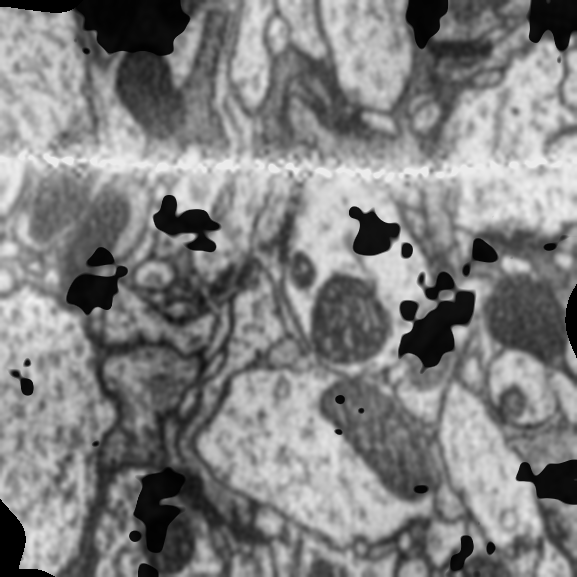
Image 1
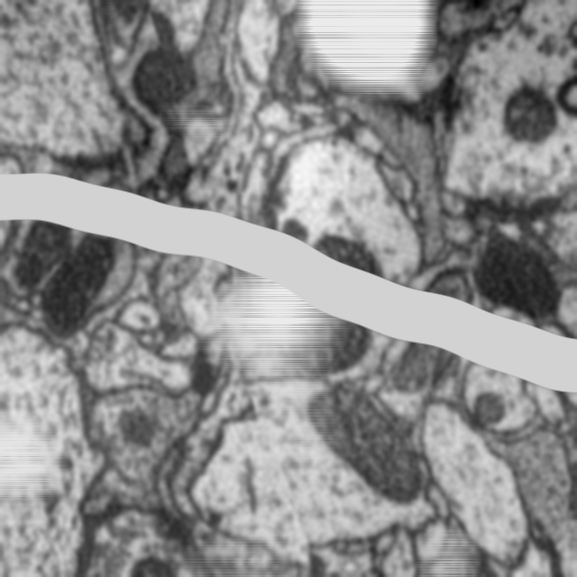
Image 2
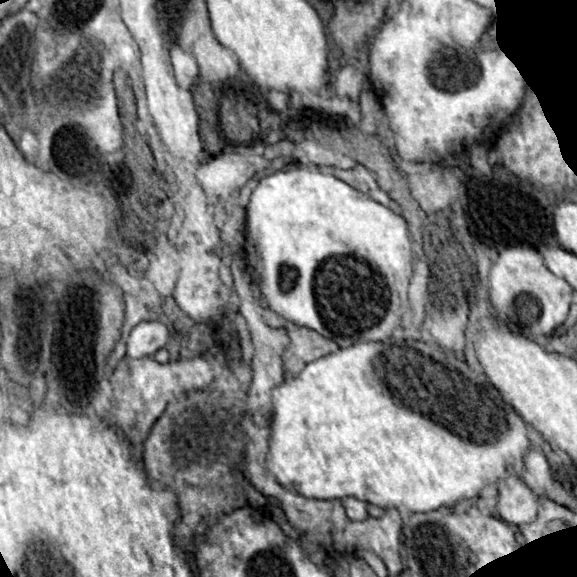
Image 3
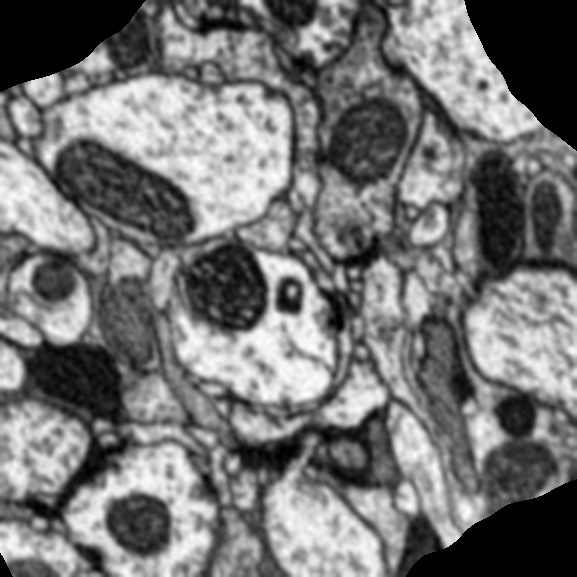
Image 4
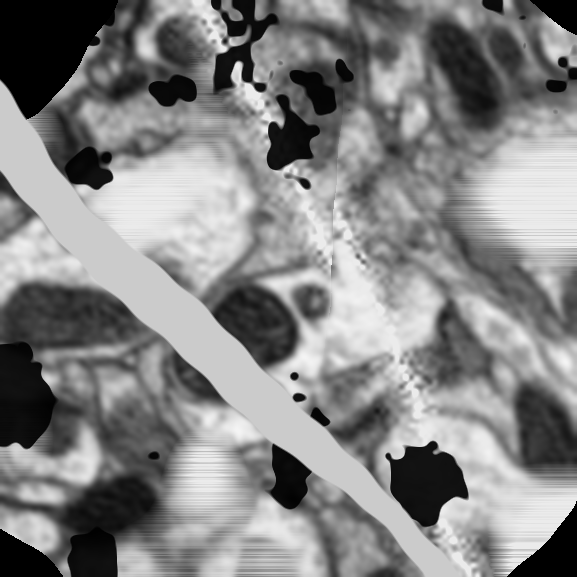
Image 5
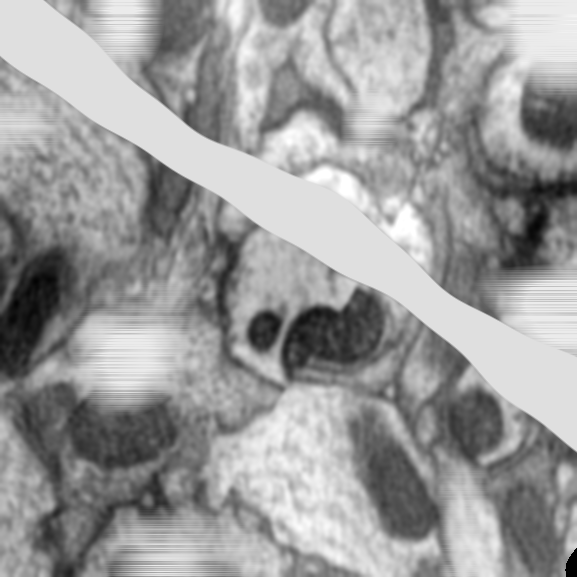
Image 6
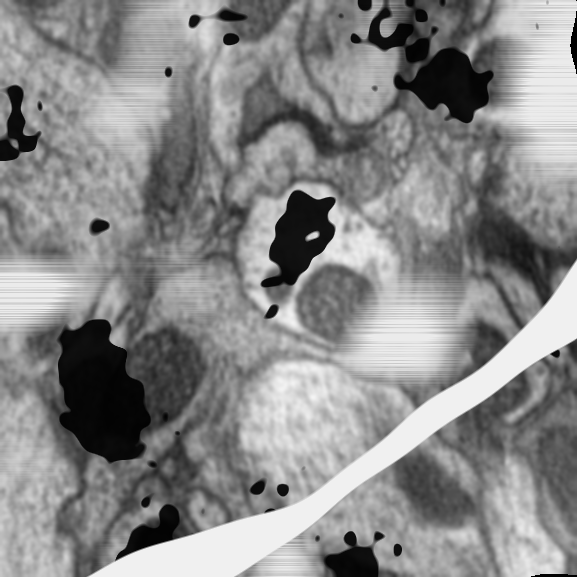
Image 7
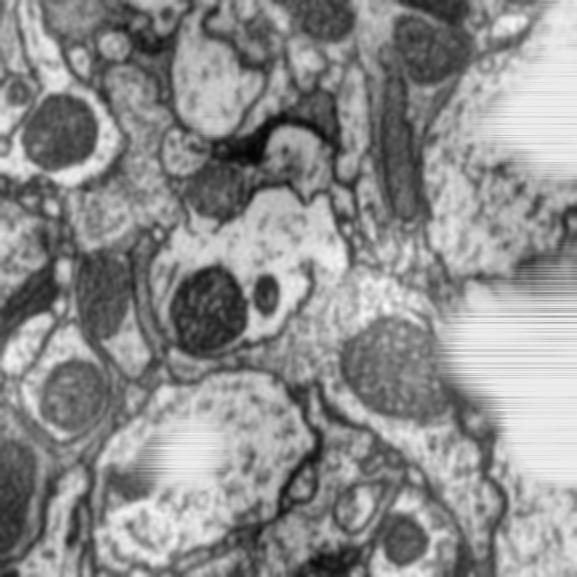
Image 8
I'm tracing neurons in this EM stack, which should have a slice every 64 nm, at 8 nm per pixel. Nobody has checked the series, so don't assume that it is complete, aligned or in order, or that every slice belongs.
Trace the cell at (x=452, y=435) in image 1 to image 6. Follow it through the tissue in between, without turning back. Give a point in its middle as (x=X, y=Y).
(x=472, y=535)

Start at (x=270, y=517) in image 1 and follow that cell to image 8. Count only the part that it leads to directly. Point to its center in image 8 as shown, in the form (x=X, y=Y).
(x=300, y=490)

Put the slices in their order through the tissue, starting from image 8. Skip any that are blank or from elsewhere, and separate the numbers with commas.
8, 7, 6, 5, 4, 3, 2, 1

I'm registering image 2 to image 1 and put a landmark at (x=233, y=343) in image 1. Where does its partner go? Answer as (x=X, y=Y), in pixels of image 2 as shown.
(x=220, y=392)

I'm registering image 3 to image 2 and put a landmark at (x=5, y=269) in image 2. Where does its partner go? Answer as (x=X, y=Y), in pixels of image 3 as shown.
(x=7, y=350)

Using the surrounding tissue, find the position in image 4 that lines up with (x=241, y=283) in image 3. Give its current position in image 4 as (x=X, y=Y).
(x=337, y=291)

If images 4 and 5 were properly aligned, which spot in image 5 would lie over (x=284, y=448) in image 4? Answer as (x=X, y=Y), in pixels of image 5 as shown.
(x=380, y=406)

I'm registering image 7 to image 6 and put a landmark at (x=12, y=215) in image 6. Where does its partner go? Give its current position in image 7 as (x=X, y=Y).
(x=5, y=198)

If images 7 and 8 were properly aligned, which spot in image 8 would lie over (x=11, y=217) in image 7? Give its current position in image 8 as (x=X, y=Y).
(x=563, y=219)

